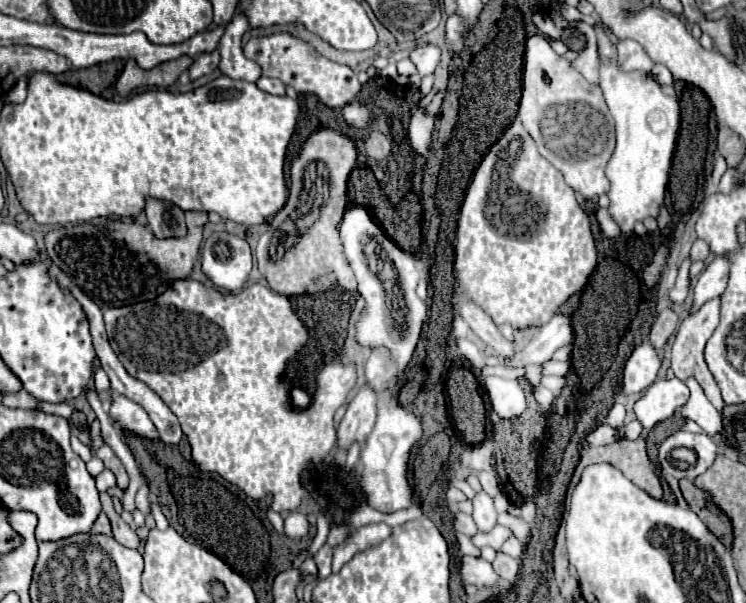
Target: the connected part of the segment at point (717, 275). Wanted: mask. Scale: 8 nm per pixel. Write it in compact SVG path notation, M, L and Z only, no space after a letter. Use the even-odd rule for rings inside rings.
M715 257L707 269L699 275L697 285L693 289L693 303L689 313L699 311L699 307L703 307L703 303L719 297L725 287L727 287L727 267L729 263L725 261L725 257Z

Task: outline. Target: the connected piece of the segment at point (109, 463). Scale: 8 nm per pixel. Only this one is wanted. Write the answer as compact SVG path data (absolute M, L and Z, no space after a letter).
M103 445L99 451L97 451L97 457L105 463L105 467L107 469L111 469L113 473L115 473L115 477L117 477L117 483L119 483L119 487L123 487L123 489L127 489L127 483L129 483L129 477L127 477L127 473L125 473L125 467L121 465L121 461L117 459L117 455L111 451L111 447L107 447L107 445Z

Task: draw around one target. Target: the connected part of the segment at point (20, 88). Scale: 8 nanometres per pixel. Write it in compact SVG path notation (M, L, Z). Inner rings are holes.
M25 80L19 81L9 93L6 94L4 103L20 104L25 101L27 97L27 83Z

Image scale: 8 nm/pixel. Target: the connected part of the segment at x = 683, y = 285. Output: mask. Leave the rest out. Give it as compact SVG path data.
M685 259L681 269L679 269L677 283L671 289L671 293L669 293L669 301L673 305L681 305L687 299L687 295L689 295L689 259Z

